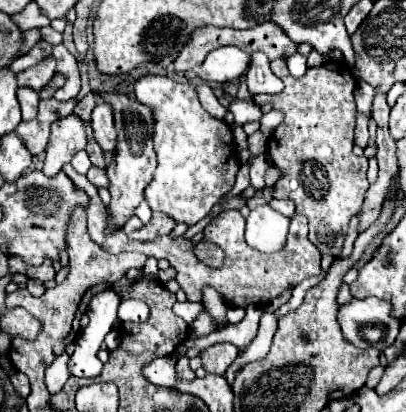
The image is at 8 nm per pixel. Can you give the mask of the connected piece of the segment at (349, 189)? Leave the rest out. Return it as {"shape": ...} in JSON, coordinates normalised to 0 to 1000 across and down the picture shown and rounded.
{"shape":[[[680,143],[665,158],[675,182],[700,197],[700,221],[680,231],[635,231],[631,250],[655,245],[704,279],[700,299],[660,337],[660,376],[700,420],[700,430],[665,454],[665,468],[675,483],[719,483],[729,493],[729,517],[754,522],[764,536],[759,580],[788,604],[788,614],[828,624],[842,609],[857,536],[887,512],[906,464],[906,386],[867,371],[877,192],[847,148],[818,143],[788,163],[759,167],[734,192],[714,182],[704,143]]]}

